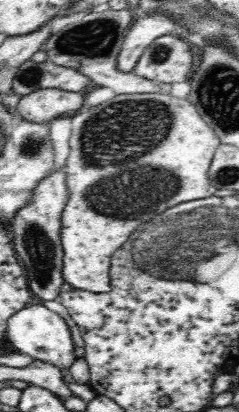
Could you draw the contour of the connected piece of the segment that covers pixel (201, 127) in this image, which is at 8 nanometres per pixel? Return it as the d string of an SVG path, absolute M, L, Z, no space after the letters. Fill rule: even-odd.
M116 94L112 100L103 103L101 110L94 107L84 106L73 117L71 136L68 140L69 156L67 156L67 188L71 194L69 206L65 208L63 214L63 277L65 282L69 282L75 289L97 291L97 293L109 292L111 288L110 266L113 253L129 240L135 228L143 222L155 218L158 214L166 211L172 206L177 206L183 202L196 201L202 198L209 198L215 194L216 188L212 186L209 179L209 170L216 148L221 144L221 139L215 131L201 120L201 116L195 112L195 108L186 100L179 100L170 94Z

